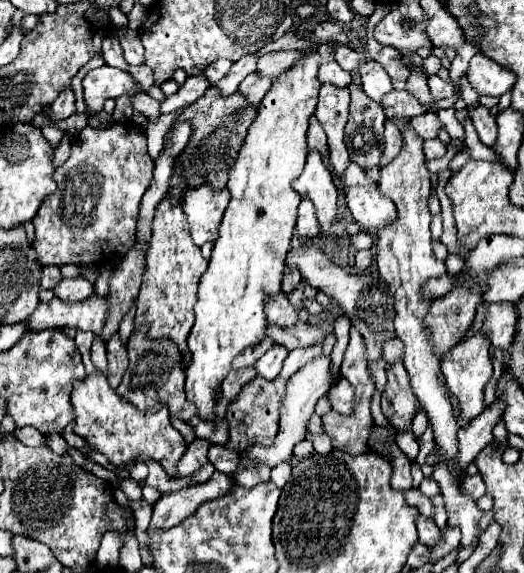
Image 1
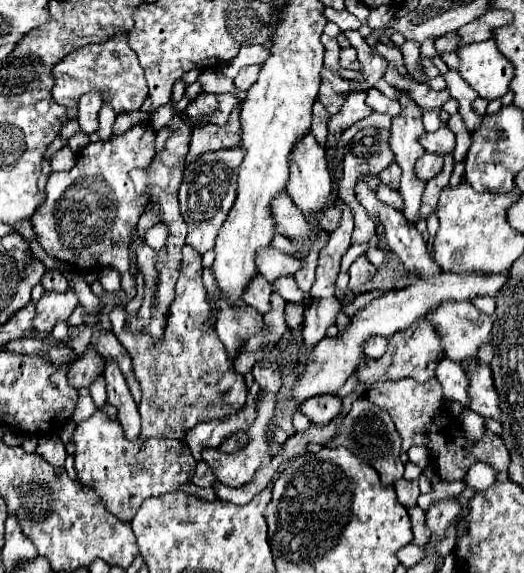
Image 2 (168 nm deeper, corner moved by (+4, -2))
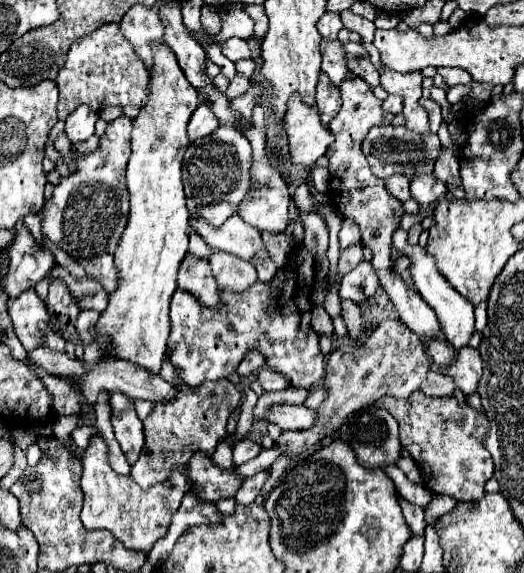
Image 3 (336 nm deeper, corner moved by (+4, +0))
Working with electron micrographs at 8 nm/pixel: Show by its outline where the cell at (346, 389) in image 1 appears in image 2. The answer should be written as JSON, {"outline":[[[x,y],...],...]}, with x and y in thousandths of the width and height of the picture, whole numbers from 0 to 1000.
{"outline":[[[605,688],[597,695],[586,695],[567,719],[582,723],[594,740],[613,740],[613,736],[632,736],[651,716],[651,695],[639,695],[632,688]]]}

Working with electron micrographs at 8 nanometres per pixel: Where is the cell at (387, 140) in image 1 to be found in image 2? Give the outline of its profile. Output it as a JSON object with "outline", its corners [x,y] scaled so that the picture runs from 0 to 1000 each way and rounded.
{"outline":[[[750,283],[739,297],[731,297],[731,300],[723,304],[723,311],[727,311],[727,318],[731,318],[735,325],[742,325],[746,332],[758,332],[758,325],[761,325],[761,311],[765,311],[765,293]]]}

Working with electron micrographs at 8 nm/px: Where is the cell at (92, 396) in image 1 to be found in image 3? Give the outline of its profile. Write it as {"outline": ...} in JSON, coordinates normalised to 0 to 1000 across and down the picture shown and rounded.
{"outline":[[[189,757],[174,761],[170,778],[155,792],[158,810],[158,831],[155,831],[155,852],[162,862],[162,880],[155,890],[155,911],[170,925],[200,921],[216,928],[239,956],[284,963],[284,956],[315,935],[323,925],[323,908],[338,894],[345,869],[353,855],[365,852],[361,831],[357,831],[357,810],[330,810],[326,824],[315,841],[300,841],[288,852],[273,855],[254,838],[250,827],[223,827],[208,810],[208,782],[197,771]]]}

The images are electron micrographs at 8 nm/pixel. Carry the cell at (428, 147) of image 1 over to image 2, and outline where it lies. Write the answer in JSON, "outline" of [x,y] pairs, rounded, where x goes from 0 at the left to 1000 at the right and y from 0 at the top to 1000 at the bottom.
{"outline":[[[807,269],[796,286],[792,286],[792,297],[796,297],[796,311],[803,311],[803,318],[819,318],[823,311],[838,307],[842,297],[845,297],[845,276],[834,272],[834,269]]]}

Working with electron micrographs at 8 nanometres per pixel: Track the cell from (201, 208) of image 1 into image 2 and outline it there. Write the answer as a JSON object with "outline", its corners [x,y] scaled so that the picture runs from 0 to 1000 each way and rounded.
{"outline":[[[460,255],[426,258],[410,265],[403,262],[384,269],[368,286],[353,293],[349,321],[342,332],[342,353],[361,398],[357,426],[380,443],[406,436],[414,401],[422,401],[422,387],[429,387],[445,360],[445,346],[452,342],[452,290],[460,286],[460,276],[468,276],[468,262],[460,262]]]}

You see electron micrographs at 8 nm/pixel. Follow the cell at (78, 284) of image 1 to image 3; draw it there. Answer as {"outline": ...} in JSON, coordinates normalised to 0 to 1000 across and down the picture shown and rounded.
{"outline":[[[67,506],[44,510],[32,520],[17,520],[17,551],[29,569],[29,583],[48,611],[71,607],[71,600],[94,600],[94,607],[124,607],[124,593],[97,576],[97,551],[82,520]]]}

